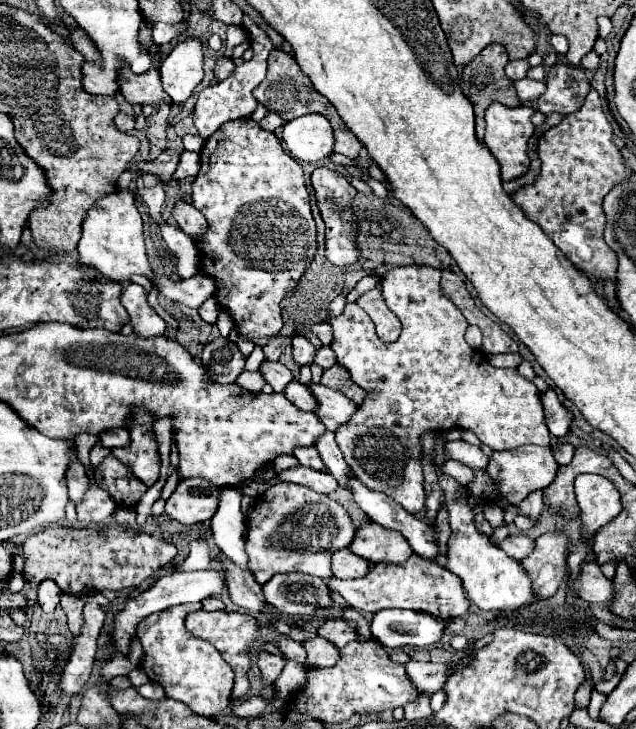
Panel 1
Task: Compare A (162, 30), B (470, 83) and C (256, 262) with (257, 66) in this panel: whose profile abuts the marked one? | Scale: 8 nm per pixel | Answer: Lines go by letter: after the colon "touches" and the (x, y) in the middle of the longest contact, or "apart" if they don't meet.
A: apart
B: apart
C: touches (226, 122)

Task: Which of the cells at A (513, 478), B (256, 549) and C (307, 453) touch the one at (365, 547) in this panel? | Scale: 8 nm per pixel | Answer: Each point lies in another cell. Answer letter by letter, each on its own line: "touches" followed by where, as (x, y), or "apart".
A: apart
B: touches (353, 537)
C: apart

